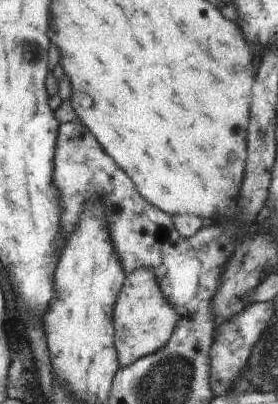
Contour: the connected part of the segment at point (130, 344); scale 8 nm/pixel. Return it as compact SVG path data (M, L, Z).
M138 268L126 275L125 284L118 294L119 306L115 307L115 346L119 346L118 363L121 368L133 365L141 357L156 353L173 336L179 315L163 296L158 279L152 271Z

